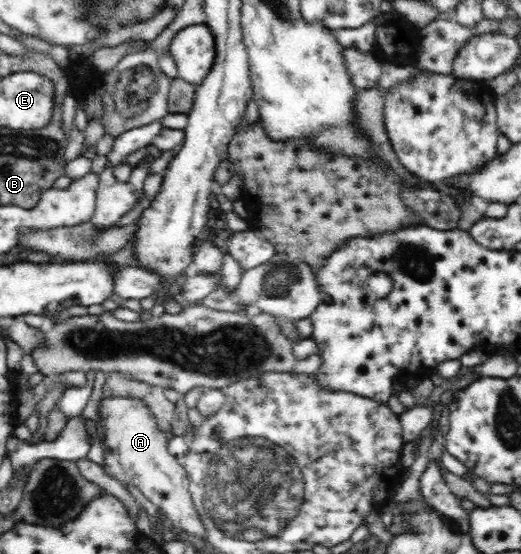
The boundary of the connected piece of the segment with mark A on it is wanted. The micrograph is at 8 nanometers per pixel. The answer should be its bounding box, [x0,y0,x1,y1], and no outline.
[100,397,206,538]

